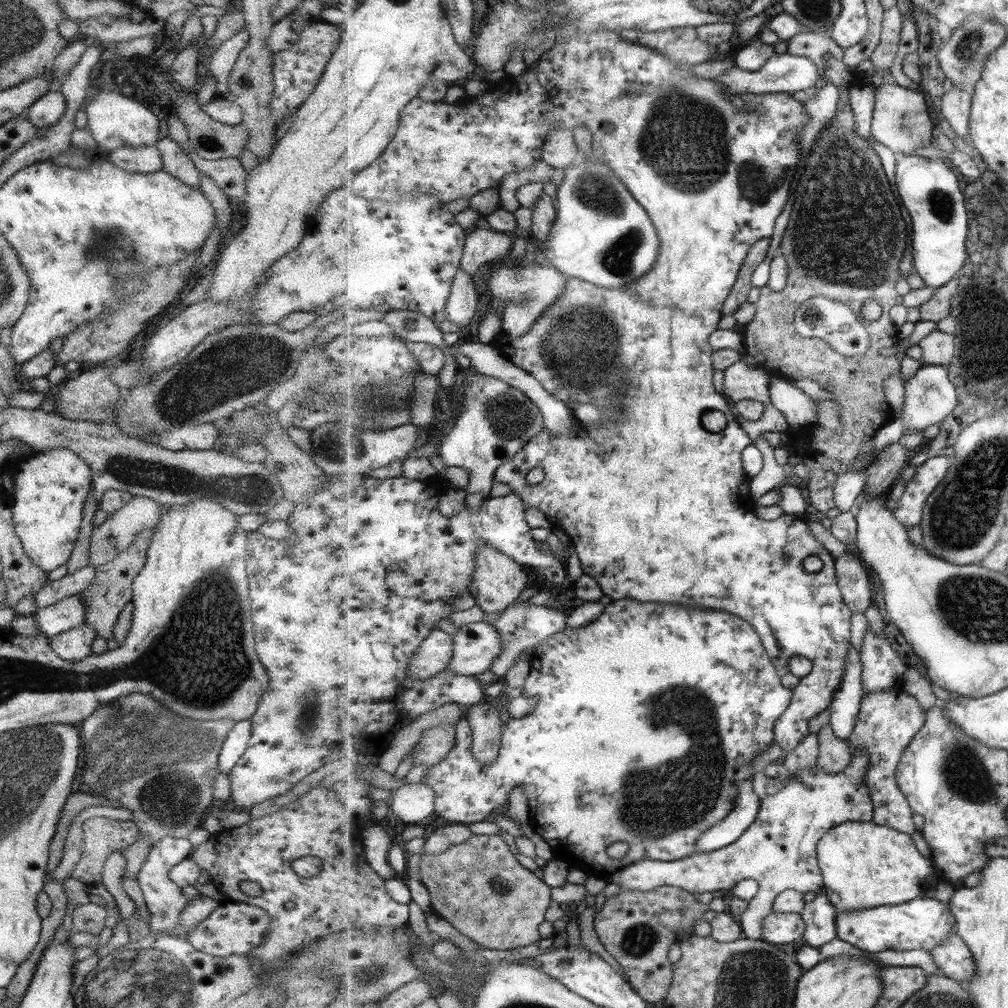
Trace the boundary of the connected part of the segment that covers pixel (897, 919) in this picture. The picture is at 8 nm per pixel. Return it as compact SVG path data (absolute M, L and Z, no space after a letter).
M928 896L918 897L910 902L899 905L886 905L870 909L839 911L838 913L838 934L841 940L852 944L853 946L856 946L861 950L867 951L868 953L880 953L885 952L886 950L905 952L906 950L919 950L920 948L931 952L934 948L937 948L938 946L941 946L944 942L947 942L947 940L949 940L950 938L950 935L952 935L952 931L954 931L954 929L959 930L959 926L960 922L958 922L958 918L956 918L956 914L954 914L954 910L952 910L952 906L949 902L942 902L942 900L938 900L938 898L936 897L932 898Z

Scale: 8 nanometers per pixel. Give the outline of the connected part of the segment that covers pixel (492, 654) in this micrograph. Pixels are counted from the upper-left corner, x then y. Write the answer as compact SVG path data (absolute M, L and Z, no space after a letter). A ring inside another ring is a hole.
M480 622L460 628L455 636L454 659L448 670L456 674L484 674L504 653L504 638L494 622Z

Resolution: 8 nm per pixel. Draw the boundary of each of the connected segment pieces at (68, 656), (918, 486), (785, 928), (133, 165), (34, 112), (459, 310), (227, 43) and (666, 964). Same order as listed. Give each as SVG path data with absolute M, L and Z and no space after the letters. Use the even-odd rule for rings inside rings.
M86 623L61 632L49 639L52 650L68 662L76 662L92 654L92 642L96 638L94 628Z
M948 455L930 457L928 463L918 468L914 478L908 483L900 507L895 510L895 516L900 522L904 522L908 530L923 522L928 500L946 479L951 462L952 458Z
M772 913L764 921L765 940L776 945L796 944L804 940L808 924L798 913Z
M156 145L139 148L121 146L109 155L114 165L131 173L151 173L164 168L161 153Z
M59 90L48 91L30 105L27 110L27 118L38 129L50 127L50 125L56 125L62 119L66 107L67 104L62 92Z
M461 268L460 273L456 275L456 283L446 306L448 320L456 322L461 328L470 328L472 320L478 314L478 302L480 297L474 278Z
M246 25L239 32L228 38L217 49L212 49L212 56L206 64L209 75L217 82L213 98L228 98L228 77L239 57L240 51L248 44L248 29Z
M664 886L658 888L656 890L650 890L649 892L641 892L640 890L624 890L621 889L619 895L615 897L610 897L607 899L603 909L596 915L595 928L597 934L601 942L606 947L607 951L620 963L620 965L624 968L624 972L626 972L628 976L629 982L634 986L648 1002L659 1003L665 1002L670 989L675 981L675 972L674 972L674 964L670 962L670 950L676 946L676 944L680 945L682 941L686 938L692 937L692 935L697 934L696 923L700 921L700 919L704 919L704 914L708 912L708 910L712 909L711 904L704 904L700 902L699 896L694 895L692 892L683 890L679 887L672 886Z

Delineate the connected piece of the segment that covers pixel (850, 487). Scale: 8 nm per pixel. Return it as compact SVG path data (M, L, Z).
M861 468L839 475L838 485L836 485L836 502L841 513L852 510L859 503L867 484L867 473Z

